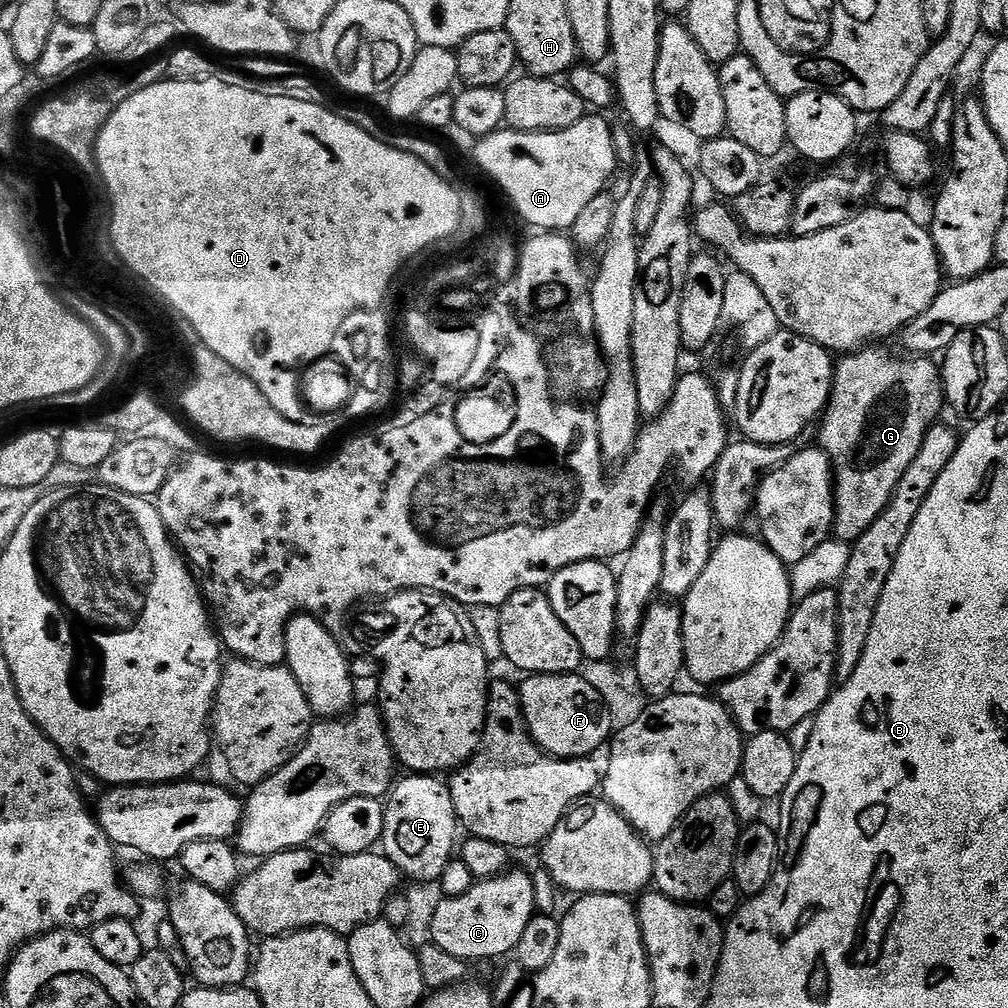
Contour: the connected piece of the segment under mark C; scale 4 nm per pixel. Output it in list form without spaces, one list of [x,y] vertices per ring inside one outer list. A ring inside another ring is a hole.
[[[509,870],[494,880],[478,880],[461,896],[450,896],[439,901],[432,916],[431,943],[446,954],[465,962],[496,960],[499,956],[515,953],[527,923],[537,915],[534,882],[526,871]]]

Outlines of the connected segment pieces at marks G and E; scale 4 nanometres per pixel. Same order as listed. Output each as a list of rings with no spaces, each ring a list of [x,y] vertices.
[[[869,346],[841,355],[832,374],[832,393],[818,424],[818,447],[832,463],[836,501],[834,536],[838,540],[856,541],[868,529],[870,522],[886,510],[898,482],[902,482],[902,474],[906,474],[910,462],[914,462],[918,450],[922,450],[926,434],[941,419],[940,411],[946,408],[941,369],[937,365],[935,368],[928,358],[896,356],[891,356],[884,346]]]
[[[408,774],[405,780],[397,779],[393,783],[384,805],[384,839],[382,841],[383,855],[400,871],[401,877],[412,880],[439,881],[442,870],[446,870],[449,860],[453,859],[457,847],[456,832],[458,821],[452,795],[448,784],[443,779],[432,774]]]

